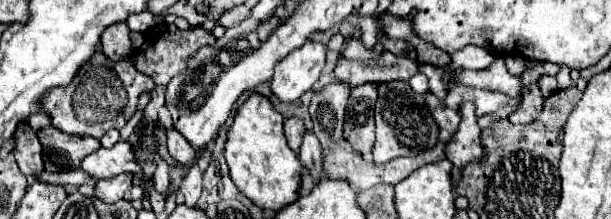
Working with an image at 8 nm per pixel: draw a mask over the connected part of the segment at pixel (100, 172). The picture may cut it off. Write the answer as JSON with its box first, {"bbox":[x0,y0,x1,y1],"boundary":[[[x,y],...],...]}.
{"bbox":[81,141,143,185],"boundary":[[[119,141],[111,149],[101,147],[95,153],[89,153],[81,161],[81,169],[95,181],[111,179],[121,173],[133,173],[133,181],[137,185],[143,185],[143,169],[135,163],[131,143]]]}

